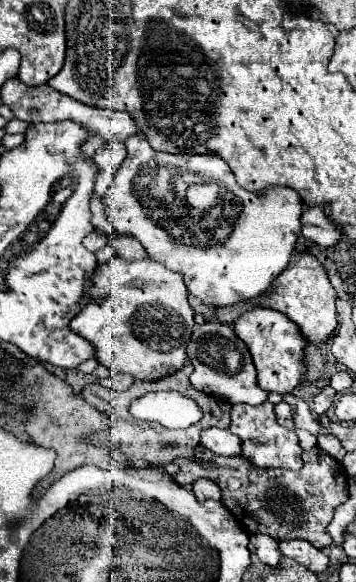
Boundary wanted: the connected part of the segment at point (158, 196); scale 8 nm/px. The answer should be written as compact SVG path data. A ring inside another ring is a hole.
M142 132L126 142L128 156L120 164L110 190L104 196L108 220L118 234L134 236L148 254L164 262L184 278L218 278L222 282L222 306L260 296L274 278L288 266L290 254L300 234L300 214L304 202L300 194L288 186L270 186L264 192L250 192L238 186L230 166L216 154L166 154L154 150ZM172 206L212 206L186 214L174 212Z

